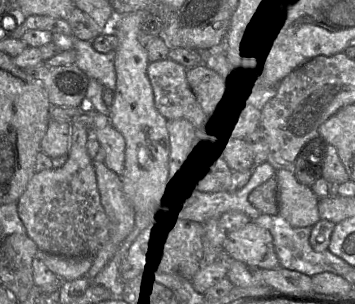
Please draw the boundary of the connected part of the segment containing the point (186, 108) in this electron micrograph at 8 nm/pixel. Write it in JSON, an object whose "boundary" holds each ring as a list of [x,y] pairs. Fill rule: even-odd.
{"boundary":[[[169,59],[150,62],[147,76],[151,83],[157,110],[167,120],[186,119],[195,126],[208,119],[198,103],[187,78],[187,69]]]}

